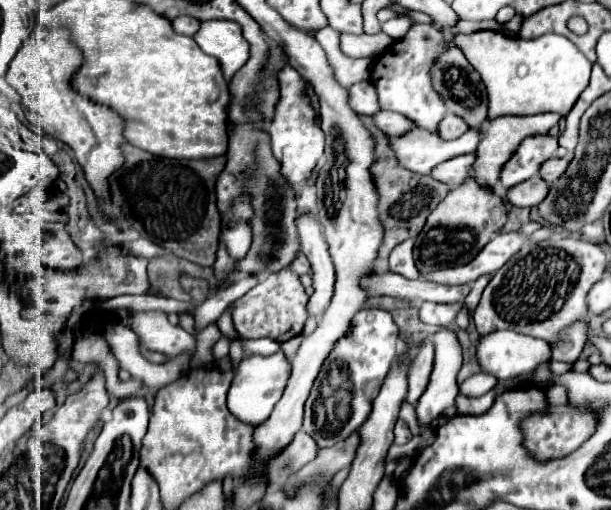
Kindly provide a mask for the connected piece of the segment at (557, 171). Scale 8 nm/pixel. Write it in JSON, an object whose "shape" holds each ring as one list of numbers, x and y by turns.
{"shape":[[548,159,542,167,540,167,540,177,548,183,556,183,562,175,564,175,564,169,568,169,568,161,570,159]]}

